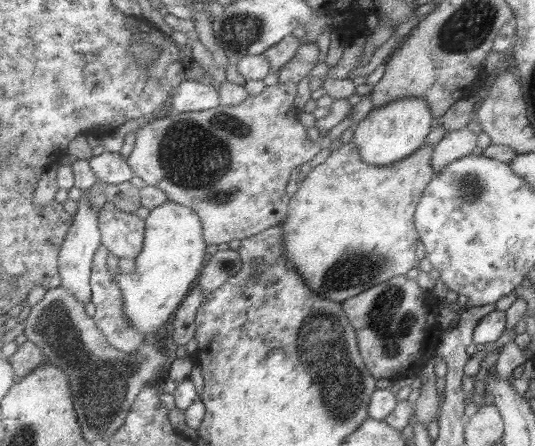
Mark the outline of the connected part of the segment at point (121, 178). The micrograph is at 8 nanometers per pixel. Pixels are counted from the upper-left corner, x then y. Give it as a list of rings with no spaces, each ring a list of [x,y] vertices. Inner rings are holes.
[[[121,151],[104,152],[99,156],[93,156],[90,163],[97,179],[102,179],[108,185],[122,184],[136,176],[129,160],[121,154]]]

